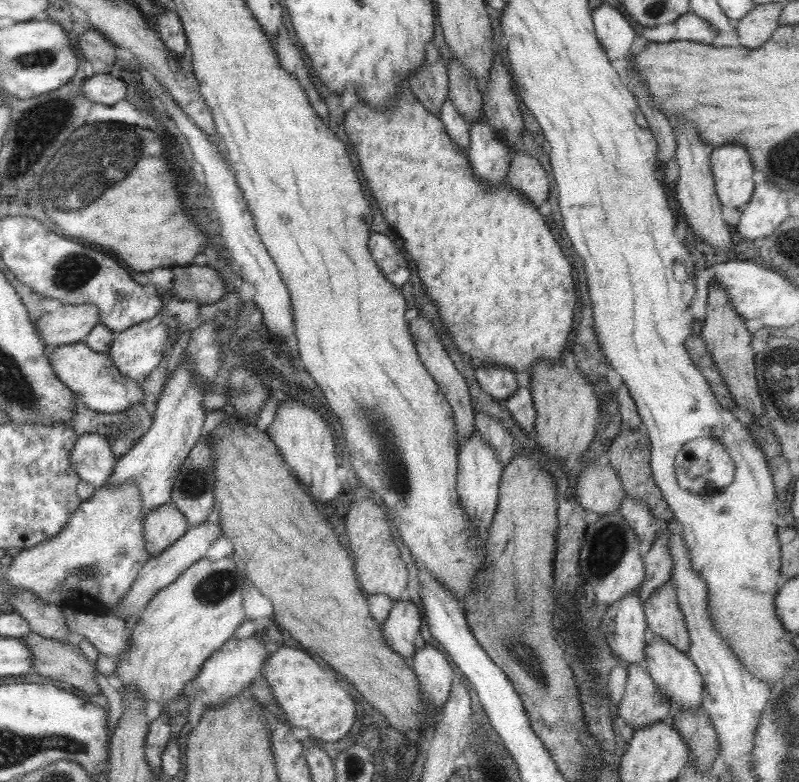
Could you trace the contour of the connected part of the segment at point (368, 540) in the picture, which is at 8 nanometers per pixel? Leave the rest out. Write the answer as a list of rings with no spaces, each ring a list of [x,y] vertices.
[[[371,497],[354,498],[347,514],[343,517],[345,518],[343,536],[347,536],[347,544],[349,544],[347,549],[353,561],[359,588],[363,588],[365,594],[382,594],[392,601],[397,601],[405,590],[407,573],[405,564],[399,559],[397,546],[393,543],[391,526],[387,522],[386,513],[384,508],[375,503]]]

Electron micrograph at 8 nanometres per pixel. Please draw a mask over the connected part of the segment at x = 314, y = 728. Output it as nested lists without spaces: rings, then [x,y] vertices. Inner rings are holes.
[[[277,648],[263,662],[261,678],[269,686],[273,699],[281,710],[287,724],[295,728],[305,728],[311,739],[324,743],[335,743],[343,738],[355,720],[355,702],[341,688],[339,682],[319,668],[305,650]]]

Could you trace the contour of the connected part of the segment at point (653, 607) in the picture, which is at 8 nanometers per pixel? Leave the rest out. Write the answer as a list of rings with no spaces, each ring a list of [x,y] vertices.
[[[669,579],[643,602],[648,635],[663,637],[667,643],[687,654],[689,637],[681,609],[677,607],[675,585]]]

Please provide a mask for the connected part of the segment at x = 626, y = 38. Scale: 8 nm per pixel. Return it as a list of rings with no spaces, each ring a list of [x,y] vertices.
[[[603,4],[591,9],[592,26],[607,58],[617,60],[629,54],[635,30],[617,5]]]

